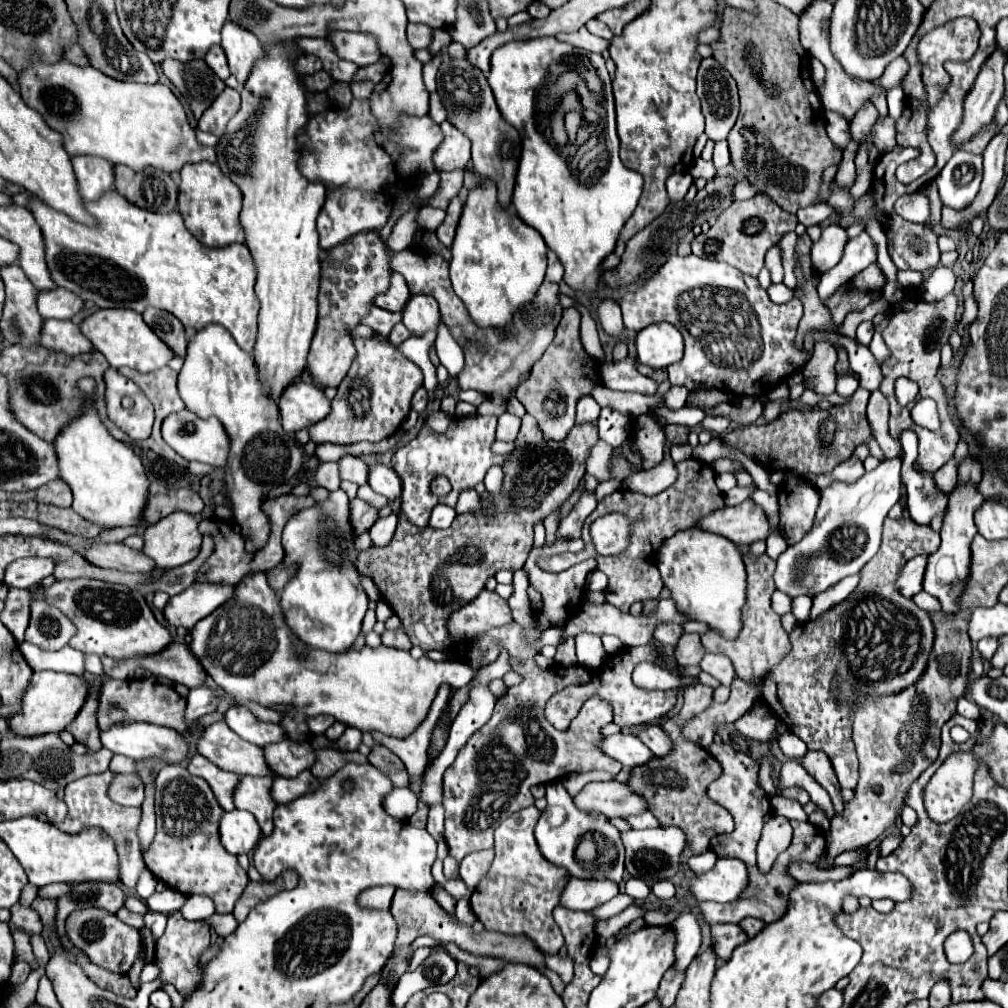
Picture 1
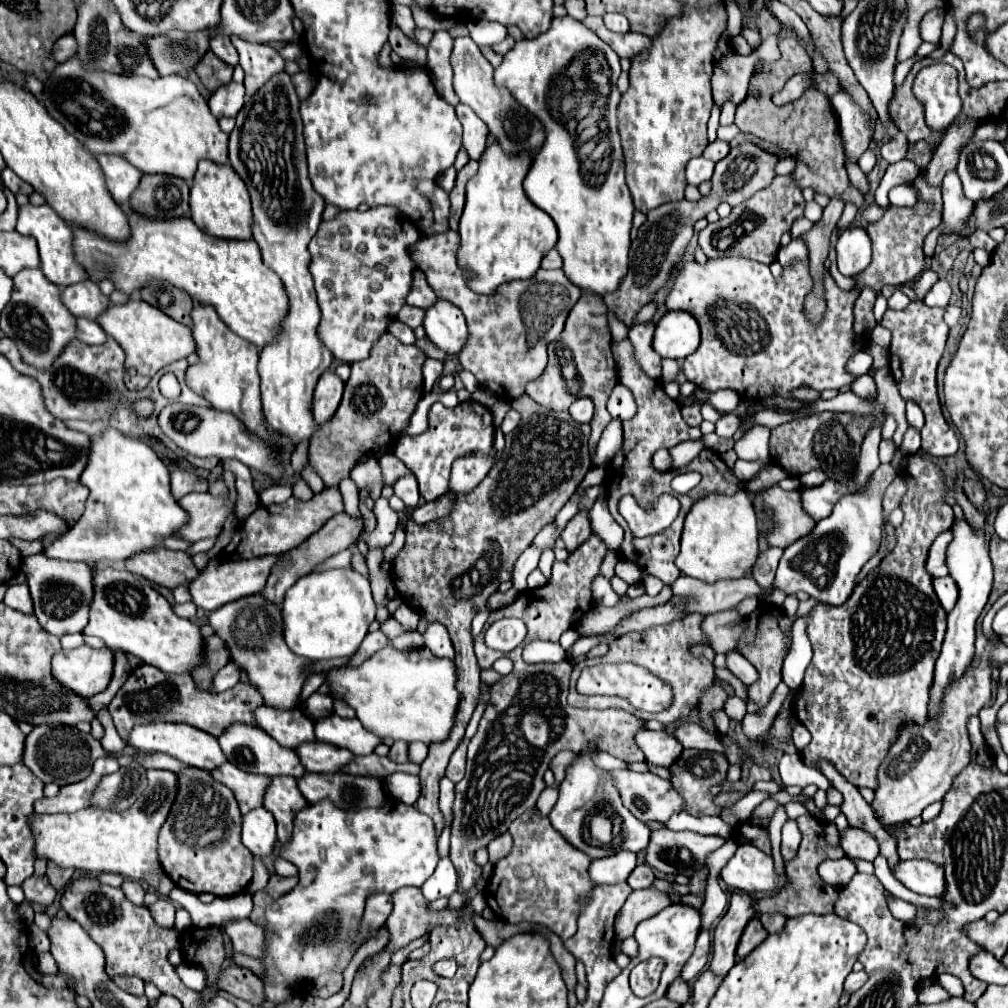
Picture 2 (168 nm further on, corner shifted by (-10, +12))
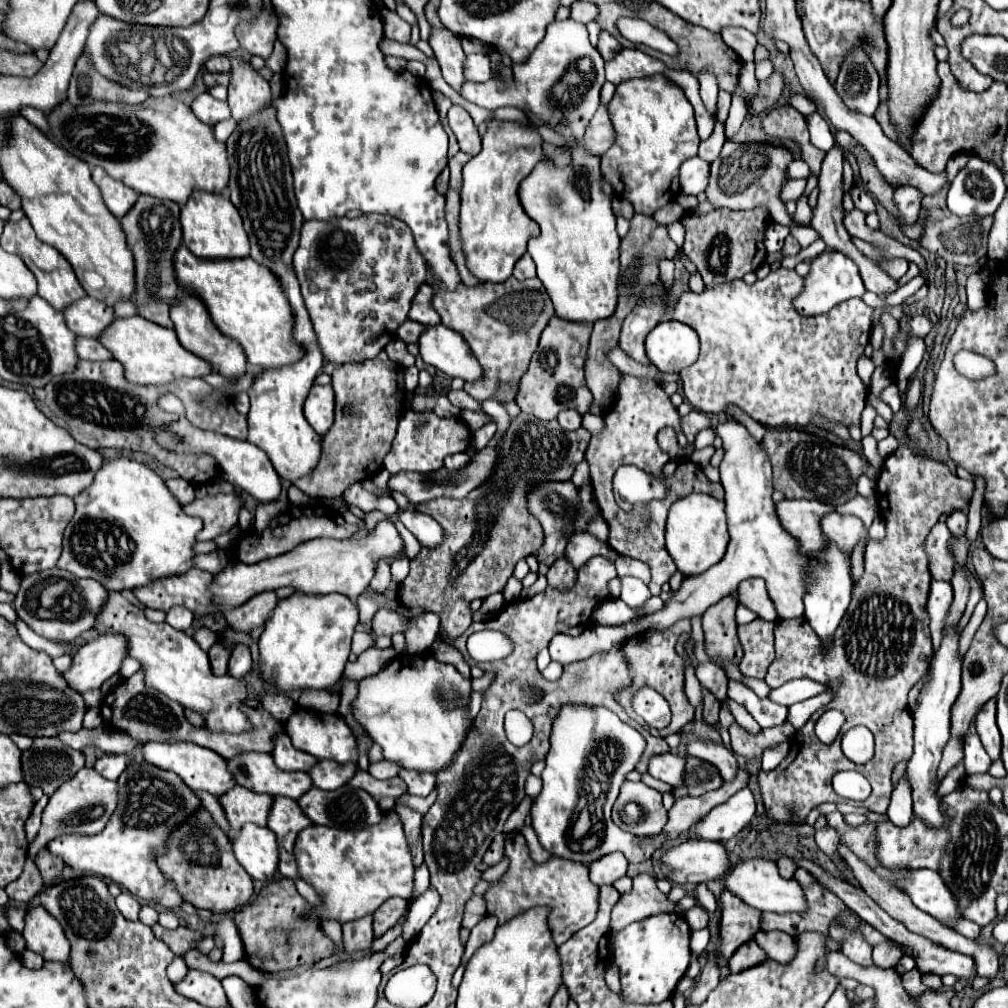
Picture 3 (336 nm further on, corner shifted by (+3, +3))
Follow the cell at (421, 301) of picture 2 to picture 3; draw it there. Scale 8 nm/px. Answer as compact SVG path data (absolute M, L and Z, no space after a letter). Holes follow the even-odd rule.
M423 285L419 289L419 293L415 295L415 299L413 299L409 319L419 321L423 325L439 325L441 317L435 313L431 301L433 301L433 289L431 289L431 285Z

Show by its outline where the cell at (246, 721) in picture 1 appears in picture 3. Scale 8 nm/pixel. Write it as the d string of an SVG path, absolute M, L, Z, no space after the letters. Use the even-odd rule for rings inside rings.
M281 733L275 737L275 749L271 755L273 755L277 767L283 771L305 771L307 773L317 763L315 757L295 749L291 745L291 739L287 737L287 733Z

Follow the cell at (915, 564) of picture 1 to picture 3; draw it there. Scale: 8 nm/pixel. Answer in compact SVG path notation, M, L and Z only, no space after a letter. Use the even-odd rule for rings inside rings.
M941 521L931 529L931 533L927 537L925 551L929 555L933 579L949 581L953 575L953 557L949 553L949 539L951 539L951 531Z

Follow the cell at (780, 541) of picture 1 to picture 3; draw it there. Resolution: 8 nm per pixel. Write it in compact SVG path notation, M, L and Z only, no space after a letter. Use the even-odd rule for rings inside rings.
M745 579L739 583L739 589L737 589L737 599L741 605L745 605L747 609L751 609L753 613L757 613L761 619L767 619L767 621L775 621L777 615L775 615L775 607L767 595L767 589L765 589L765 583L763 579Z

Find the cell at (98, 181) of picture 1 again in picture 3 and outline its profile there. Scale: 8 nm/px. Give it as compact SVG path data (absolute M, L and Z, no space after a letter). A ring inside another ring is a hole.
M95 167L95 169L93 169L93 181L95 181L97 187L101 189L101 195L103 195L105 205L109 207L109 211L111 211L117 219L121 219L121 217L135 205L135 201L137 201L137 197L139 197L131 187L119 183L119 181L115 181L115 179L111 179L101 167Z

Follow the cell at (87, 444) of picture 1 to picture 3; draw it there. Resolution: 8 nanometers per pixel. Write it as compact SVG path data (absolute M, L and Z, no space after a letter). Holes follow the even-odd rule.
M113 459L97 471L95 481L87 491L75 497L77 511L67 525L63 537L63 553L57 567L79 577L91 577L103 587L113 591L145 587L157 579L183 575L193 569L197 533L203 529L199 517L189 517L181 509L181 503L167 489L165 481L143 463L131 459ZM111 527L125 529L129 539L135 543L133 557L127 563L117 563L111 571L97 569L99 541L113 541Z

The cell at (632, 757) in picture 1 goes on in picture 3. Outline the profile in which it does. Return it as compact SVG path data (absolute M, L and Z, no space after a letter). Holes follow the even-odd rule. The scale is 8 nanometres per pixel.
M673 753L657 755L649 763L649 775L661 779L673 787L681 787L685 781L685 759Z

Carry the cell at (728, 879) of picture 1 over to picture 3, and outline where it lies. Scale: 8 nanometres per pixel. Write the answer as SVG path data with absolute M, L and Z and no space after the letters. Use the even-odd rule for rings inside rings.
M745 859L733 865L727 875L723 877L723 883L729 891L739 895L747 905L759 909L759 911L773 911L773 913L803 913L807 909L807 899L801 889L801 885L791 879L783 879L777 871L777 863L771 859Z

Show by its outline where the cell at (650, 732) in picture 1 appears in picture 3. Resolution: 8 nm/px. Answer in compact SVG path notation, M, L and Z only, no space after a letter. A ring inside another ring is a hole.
M697 739L697 741L691 741L687 745L687 751L693 757L699 757L699 759L705 759L705 761L713 763L719 769L719 773L723 775L725 781L733 781L735 779L735 773L739 769L739 763L737 763L733 751L729 751L727 747L717 745L717 743L711 743L711 741Z

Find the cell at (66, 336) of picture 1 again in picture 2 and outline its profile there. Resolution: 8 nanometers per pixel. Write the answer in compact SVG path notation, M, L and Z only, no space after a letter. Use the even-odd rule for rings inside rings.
M78 318L76 320L76 336L84 344L106 342L106 332L100 328L100 324L96 320L88 320L88 318Z

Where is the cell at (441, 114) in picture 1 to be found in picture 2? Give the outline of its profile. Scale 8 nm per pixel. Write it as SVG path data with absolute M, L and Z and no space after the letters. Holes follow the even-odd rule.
M436 32L430 46L428 46L428 62L426 68L434 82L436 92L450 102L452 106L458 104L452 86L452 66L450 66L450 52L452 52L452 36L448 32Z

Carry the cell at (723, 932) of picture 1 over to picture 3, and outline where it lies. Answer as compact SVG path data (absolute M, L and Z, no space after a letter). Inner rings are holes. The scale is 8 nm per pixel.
M755 941L743 943L743 947L739 947L739 951L735 951L735 955L729 959L729 969L731 973L741 973L745 969L761 965L765 959L765 951Z

